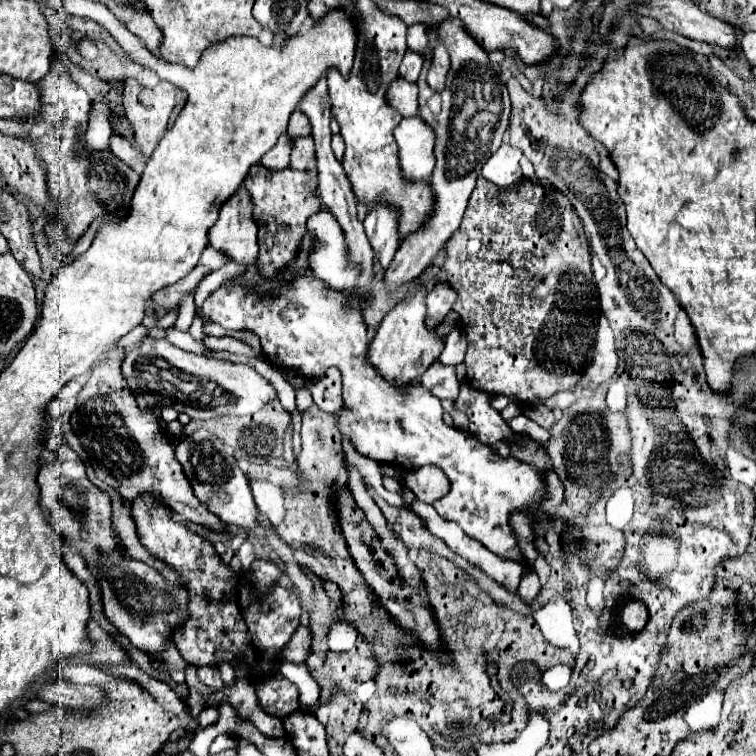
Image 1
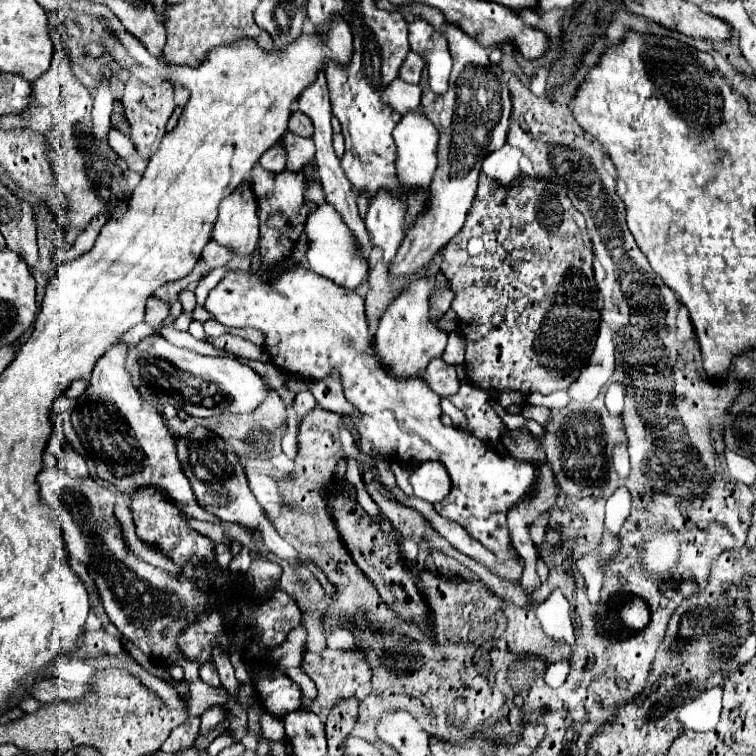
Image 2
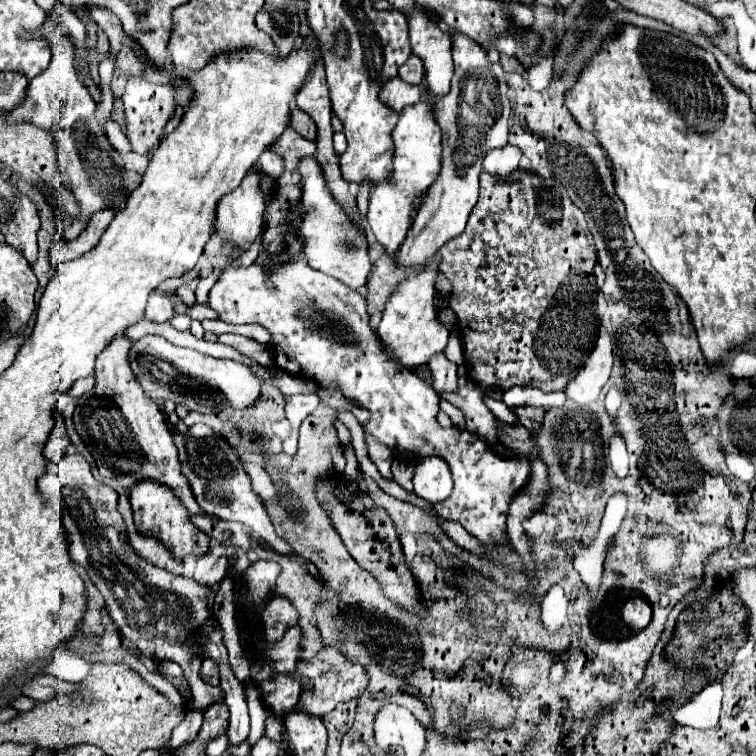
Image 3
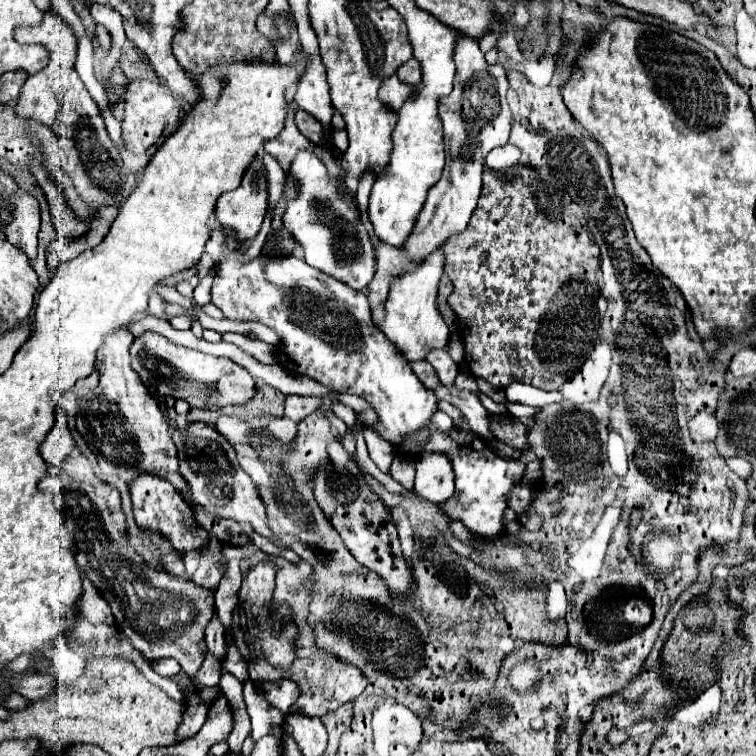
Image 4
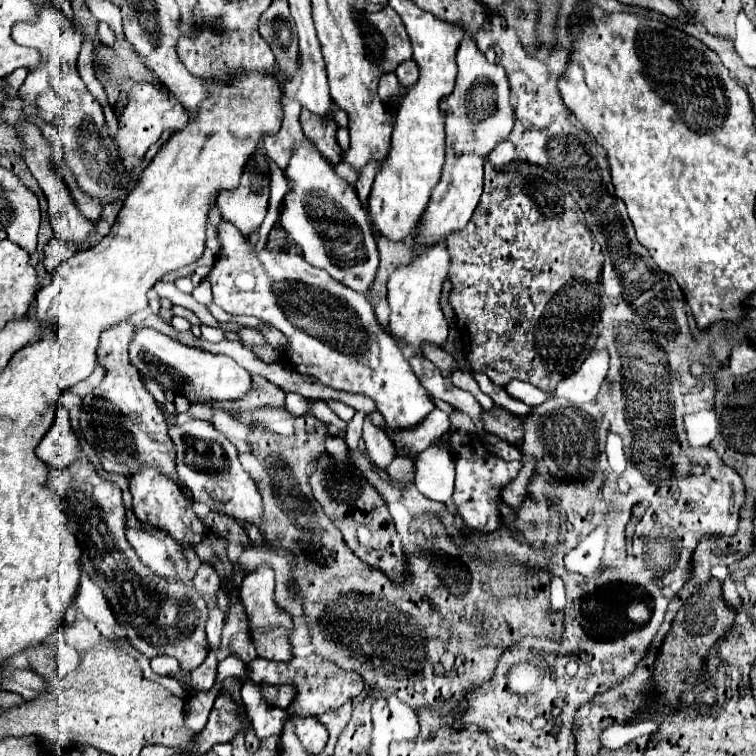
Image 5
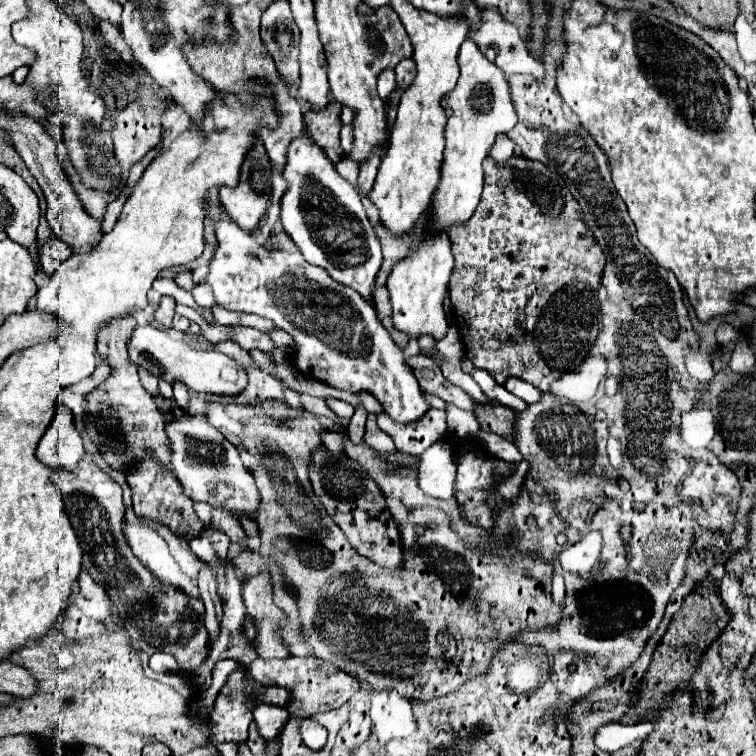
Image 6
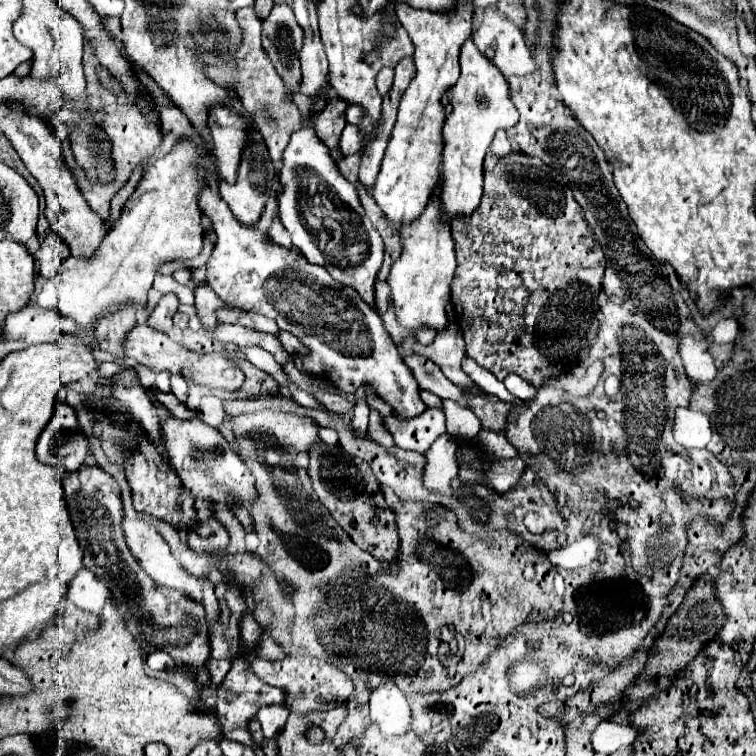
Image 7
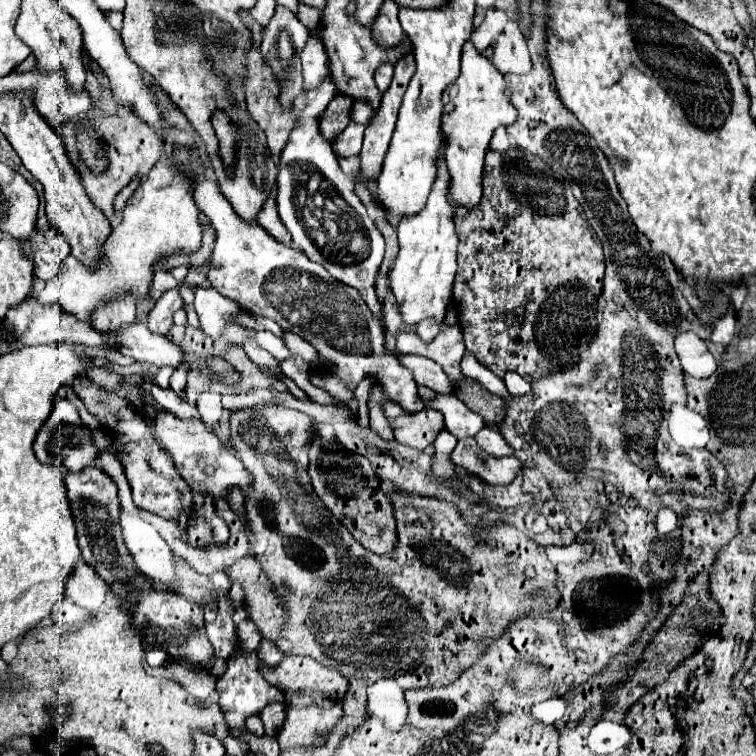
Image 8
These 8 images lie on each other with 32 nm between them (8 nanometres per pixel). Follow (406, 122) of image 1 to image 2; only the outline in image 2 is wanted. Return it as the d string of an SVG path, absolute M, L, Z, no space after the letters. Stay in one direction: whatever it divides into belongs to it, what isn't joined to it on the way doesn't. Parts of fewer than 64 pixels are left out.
M422 108L416 112L402 116L402 120L396 124L394 132L394 142L398 146L398 158L396 158L396 168L398 168L398 178L404 188L420 188L420 186L430 186L430 180L436 170L436 144L438 144L438 132L432 126L432 122L422 116Z

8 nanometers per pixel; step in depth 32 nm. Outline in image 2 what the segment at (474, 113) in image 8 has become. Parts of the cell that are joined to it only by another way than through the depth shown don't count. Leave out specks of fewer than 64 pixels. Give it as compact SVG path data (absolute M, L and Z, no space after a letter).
M446 22L442 34L448 40L448 50L454 60L448 90L442 94L442 112L434 112L430 108L430 100L424 102L424 116L436 126L440 136L438 168L430 184L430 204L418 218L418 224L406 232L404 242L400 244L390 264L392 278L414 276L416 272L420 272L424 266L430 264L434 254L440 252L446 242L456 236L456 232L460 232L478 186L478 176L484 158L490 152L502 148L506 142L506 130L510 120L510 96L508 86L498 80L488 60L488 50L476 44L476 40L472 40L456 24Z

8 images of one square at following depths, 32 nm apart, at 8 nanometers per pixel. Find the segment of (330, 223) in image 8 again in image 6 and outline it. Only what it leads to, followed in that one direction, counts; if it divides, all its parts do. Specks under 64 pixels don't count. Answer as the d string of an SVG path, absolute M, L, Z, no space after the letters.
M306 132L290 144L282 176L288 182L288 190L280 202L280 222L304 254L304 260L324 268L336 282L354 288L370 300L372 284L382 264L382 252L356 186L336 172L332 162Z

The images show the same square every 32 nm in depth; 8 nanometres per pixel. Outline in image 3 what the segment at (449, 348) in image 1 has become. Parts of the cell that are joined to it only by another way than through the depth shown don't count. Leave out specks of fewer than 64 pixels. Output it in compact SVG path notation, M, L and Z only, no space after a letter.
M450 334L450 340L448 340L448 346L446 346L446 350L444 350L444 354L446 354L446 358L450 360L450 362L454 362L454 364L464 364L464 342L462 342L462 338L458 336L458 334Z

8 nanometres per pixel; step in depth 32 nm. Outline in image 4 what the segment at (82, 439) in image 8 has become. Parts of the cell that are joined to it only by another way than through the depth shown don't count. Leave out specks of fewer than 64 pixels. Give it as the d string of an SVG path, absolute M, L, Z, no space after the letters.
M56 410L54 428L50 430L44 444L40 446L40 456L48 464L56 466L56 464L62 464L70 456L72 448L74 448L74 440L68 430L68 424L66 424L66 414L62 410Z

